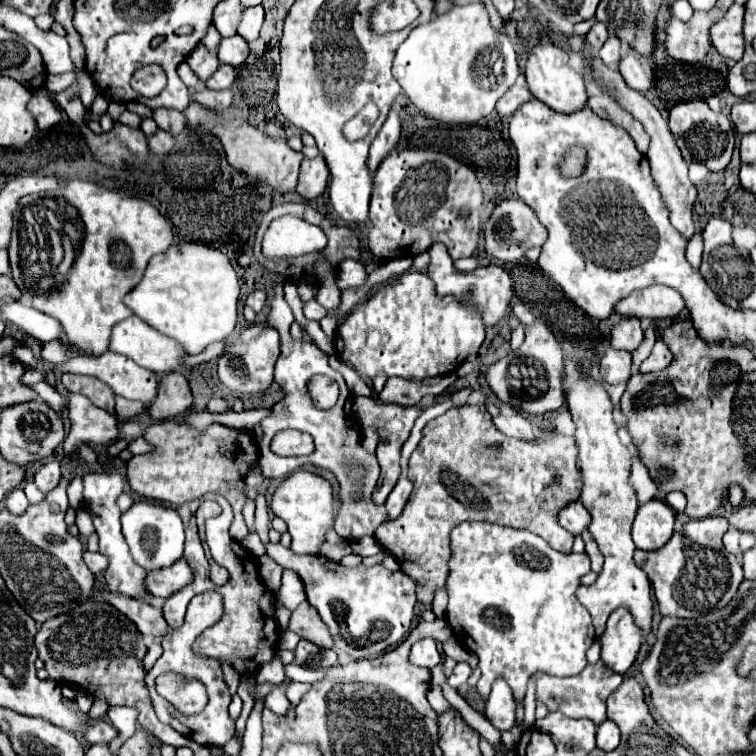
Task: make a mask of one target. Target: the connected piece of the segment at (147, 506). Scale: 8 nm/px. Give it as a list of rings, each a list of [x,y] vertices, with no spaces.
[[[135,502],[121,516],[121,526],[123,526],[125,540],[131,548],[131,556],[147,572],[171,566],[175,560],[179,560],[183,556],[185,534],[183,534],[183,522],[175,508],[169,508],[163,504],[153,504],[153,502]]]

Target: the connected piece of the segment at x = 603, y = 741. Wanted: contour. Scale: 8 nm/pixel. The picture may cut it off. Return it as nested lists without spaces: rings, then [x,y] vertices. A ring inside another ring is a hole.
[[[605,720],[603,724],[599,724],[597,728],[597,746],[605,752],[611,752],[619,746],[621,742],[621,734],[619,734],[619,728],[617,724],[613,724],[611,720]]]

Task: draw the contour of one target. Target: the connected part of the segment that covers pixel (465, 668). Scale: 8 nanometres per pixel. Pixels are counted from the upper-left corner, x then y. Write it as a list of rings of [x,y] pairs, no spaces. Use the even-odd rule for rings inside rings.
[[[459,662],[453,670],[453,674],[447,678],[447,682],[449,682],[449,686],[459,688],[469,680],[469,676],[471,676],[471,666],[467,662]]]

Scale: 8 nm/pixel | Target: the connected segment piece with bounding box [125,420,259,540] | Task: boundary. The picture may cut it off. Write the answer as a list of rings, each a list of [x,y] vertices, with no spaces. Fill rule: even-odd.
[[[163,420],[163,422],[151,424],[145,430],[143,438],[149,444],[153,444],[155,450],[151,454],[133,456],[127,462],[125,478],[127,478],[127,482],[131,486],[131,490],[135,490],[137,494],[141,494],[145,498],[153,498],[153,500],[159,500],[159,502],[169,502],[173,506],[179,506],[181,502],[197,500],[205,492],[219,492],[219,494],[223,494],[229,500],[229,504],[233,506],[233,512],[235,512],[235,518],[233,518],[233,524],[231,524],[231,536],[235,540],[243,540],[249,534],[249,530],[245,526],[245,520],[243,520],[243,514],[241,514],[241,510],[243,510],[243,506],[247,502],[247,494],[243,490],[243,480],[245,480],[245,476],[253,470],[253,466],[259,460],[259,452],[257,452],[257,446],[255,446],[255,440],[253,440],[253,434],[251,432],[213,424],[213,426],[209,426],[207,434],[197,434],[195,430],[191,430],[187,426],[181,426],[181,424],[173,422],[173,420]],[[247,448],[253,448],[253,466],[239,466],[237,464],[237,458],[241,456],[241,452],[247,452]]]

